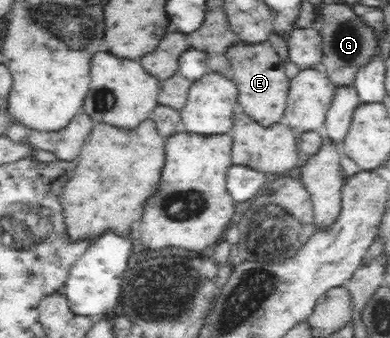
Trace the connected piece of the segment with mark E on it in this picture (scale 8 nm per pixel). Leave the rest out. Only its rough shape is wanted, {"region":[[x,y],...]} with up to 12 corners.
{"region":[[270,43],[231,46],[239,109],[262,127],[284,121],[290,87]]}

